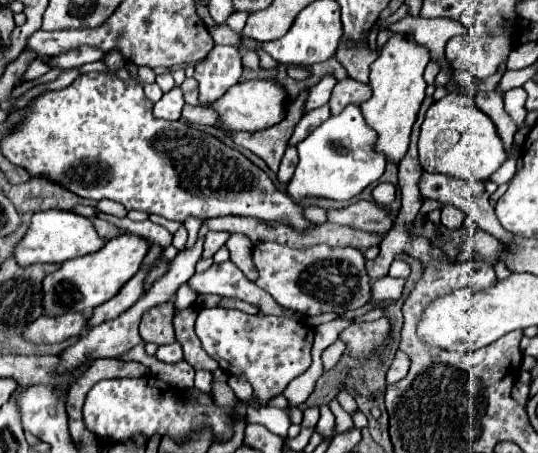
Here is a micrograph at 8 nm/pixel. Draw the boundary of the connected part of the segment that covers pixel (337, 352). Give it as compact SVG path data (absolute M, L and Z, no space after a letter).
M336 340L322 353L324 372L334 369L346 349L346 345L340 340Z

